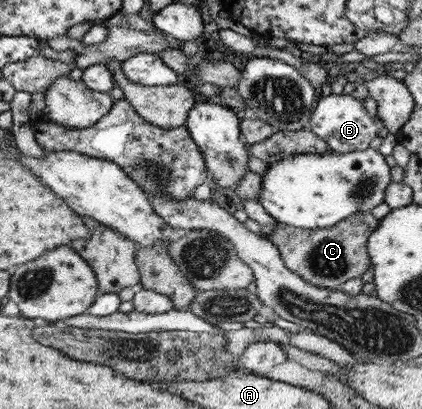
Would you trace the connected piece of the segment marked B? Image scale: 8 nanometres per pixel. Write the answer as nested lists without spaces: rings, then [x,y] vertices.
[[[347,94],[318,96],[308,120],[307,128],[328,144],[329,152],[346,153],[362,151],[368,148],[369,142],[377,136],[375,119],[363,108],[359,99]]]

